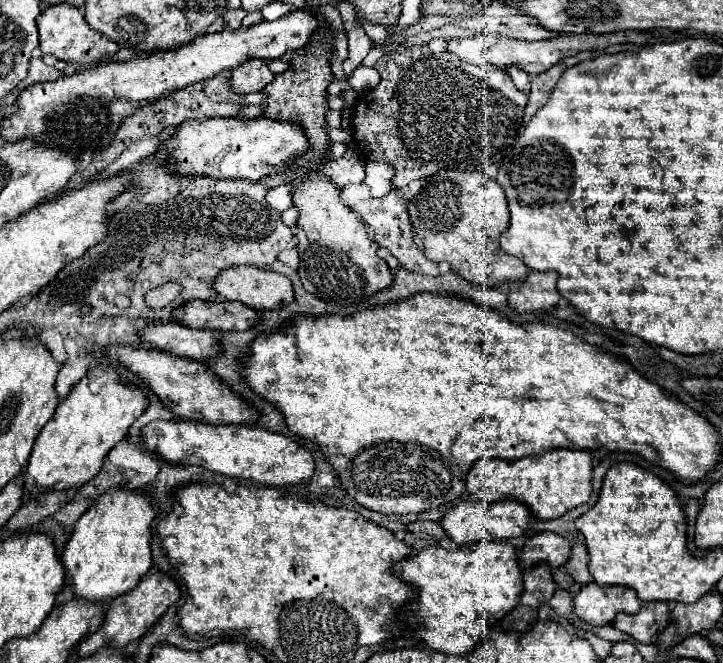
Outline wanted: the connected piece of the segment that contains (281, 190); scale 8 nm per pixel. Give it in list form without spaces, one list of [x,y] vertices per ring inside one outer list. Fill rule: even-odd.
[[[288,185],[272,187],[266,195],[266,203],[268,203],[268,207],[272,207],[278,213],[286,211],[288,207],[292,207],[292,187],[288,187]]]

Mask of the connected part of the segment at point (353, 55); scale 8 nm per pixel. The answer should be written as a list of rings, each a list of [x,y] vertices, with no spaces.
[[[340,3],[338,7],[340,15],[342,15],[342,21],[344,21],[344,27],[346,27],[346,35],[348,35],[348,59],[342,63],[342,71],[344,71],[344,77],[350,79],[354,69],[364,61],[364,57],[368,55],[368,51],[372,49],[372,41],[370,37],[364,33],[364,29],[360,25],[356,25],[356,21],[352,19],[352,7],[348,7],[346,3]]]

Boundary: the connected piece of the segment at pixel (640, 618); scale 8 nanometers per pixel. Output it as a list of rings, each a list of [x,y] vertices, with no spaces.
[[[644,601],[644,603],[642,603],[642,609],[640,609],[638,613],[634,613],[634,615],[618,613],[616,619],[614,619],[614,625],[616,625],[620,631],[632,635],[632,637],[634,637],[636,641],[640,641],[640,643],[654,643],[656,637],[658,637],[658,633],[670,623],[670,615],[672,615],[672,613],[670,613],[670,605],[668,605],[666,601]]]

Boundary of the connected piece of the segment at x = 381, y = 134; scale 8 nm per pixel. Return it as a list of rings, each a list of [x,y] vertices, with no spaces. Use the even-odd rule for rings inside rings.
[[[414,45],[400,55],[380,57],[376,69],[382,79],[374,89],[358,95],[352,131],[354,143],[364,151],[366,161],[388,163],[394,167],[394,187],[404,187],[442,169],[474,171],[486,163],[498,165],[516,147],[528,97],[514,87],[506,71],[482,69],[478,65],[464,63],[448,51],[432,53],[428,45]]]

